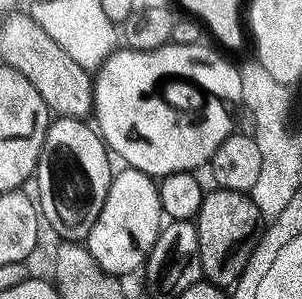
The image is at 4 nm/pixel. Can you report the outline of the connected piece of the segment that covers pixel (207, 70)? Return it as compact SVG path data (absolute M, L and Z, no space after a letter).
M170 42L153 51L117 49L108 56L92 80L92 110L98 134L113 156L121 155L127 166L153 177L175 171L195 172L203 163L204 166L211 164L214 149L232 134L234 119L204 115L200 127L196 127L196 119L184 119L184 115L176 115L176 111L164 111L164 103L152 95L152 83L156 83L160 75L176 71L176 75L192 75L196 83L204 83L204 87L208 87L212 95L220 95L220 99L242 99L240 67L223 59L215 46L204 46L203 42Z

